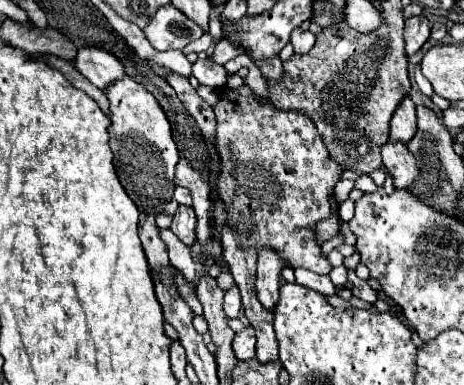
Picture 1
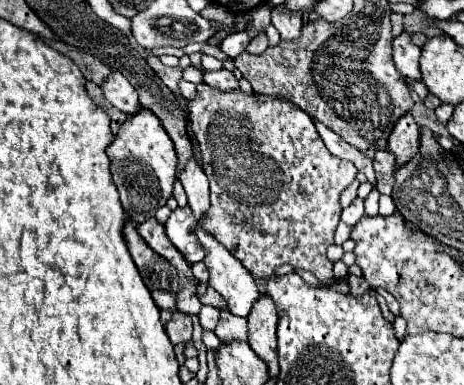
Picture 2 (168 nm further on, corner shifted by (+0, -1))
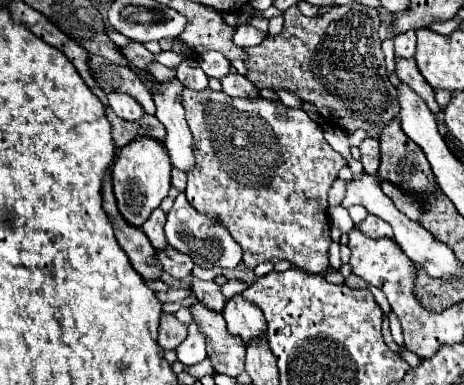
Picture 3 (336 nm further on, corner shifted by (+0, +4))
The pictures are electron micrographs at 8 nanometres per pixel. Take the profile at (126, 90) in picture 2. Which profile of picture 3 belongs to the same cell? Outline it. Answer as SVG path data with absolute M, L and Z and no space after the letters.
M121 92L109 94L109 106L123 120L139 120L143 116L141 106L133 98L129 98L127 94L121 94Z

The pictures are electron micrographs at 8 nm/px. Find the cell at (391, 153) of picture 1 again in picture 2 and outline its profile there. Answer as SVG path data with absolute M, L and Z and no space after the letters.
M377 151L375 159L373 159L373 167L375 167L375 173L377 173L379 193L391 195L393 183L395 183L395 171L397 171L395 155L391 151Z

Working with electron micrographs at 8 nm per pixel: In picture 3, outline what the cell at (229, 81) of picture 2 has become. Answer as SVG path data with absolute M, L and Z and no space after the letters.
M227 74L223 80L223 92L227 96L237 96L237 98L259 98L259 90L239 74Z

